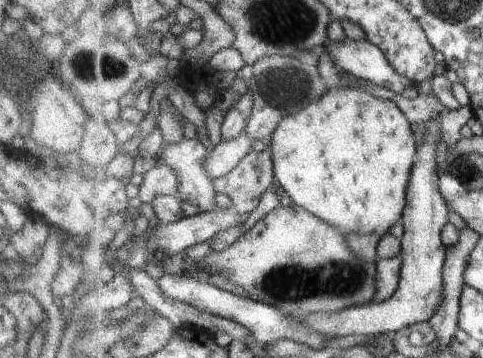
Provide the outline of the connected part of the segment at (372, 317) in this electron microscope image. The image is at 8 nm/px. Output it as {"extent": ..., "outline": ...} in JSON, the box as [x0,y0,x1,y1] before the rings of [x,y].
{"extent":[301,120,450,338],"outline":[[[428,120],[428,134],[424,138],[424,144],[419,146],[418,162],[414,164],[412,170],[412,180],[410,180],[410,188],[408,188],[408,206],[402,220],[404,220],[405,233],[403,234],[403,266],[400,268],[400,277],[396,282],[395,291],[390,300],[383,303],[375,303],[368,301],[364,304],[353,306],[338,312],[310,313],[302,315],[301,320],[306,320],[309,327],[313,331],[320,334],[340,338],[340,336],[382,336],[386,332],[398,332],[403,328],[424,322],[431,321],[433,316],[440,310],[445,301],[445,284],[444,271],[447,263],[447,244],[443,241],[443,230],[446,224],[450,222],[450,206],[446,196],[442,194],[440,188],[440,166],[438,166],[438,144],[442,144],[442,124],[436,120]]]}

